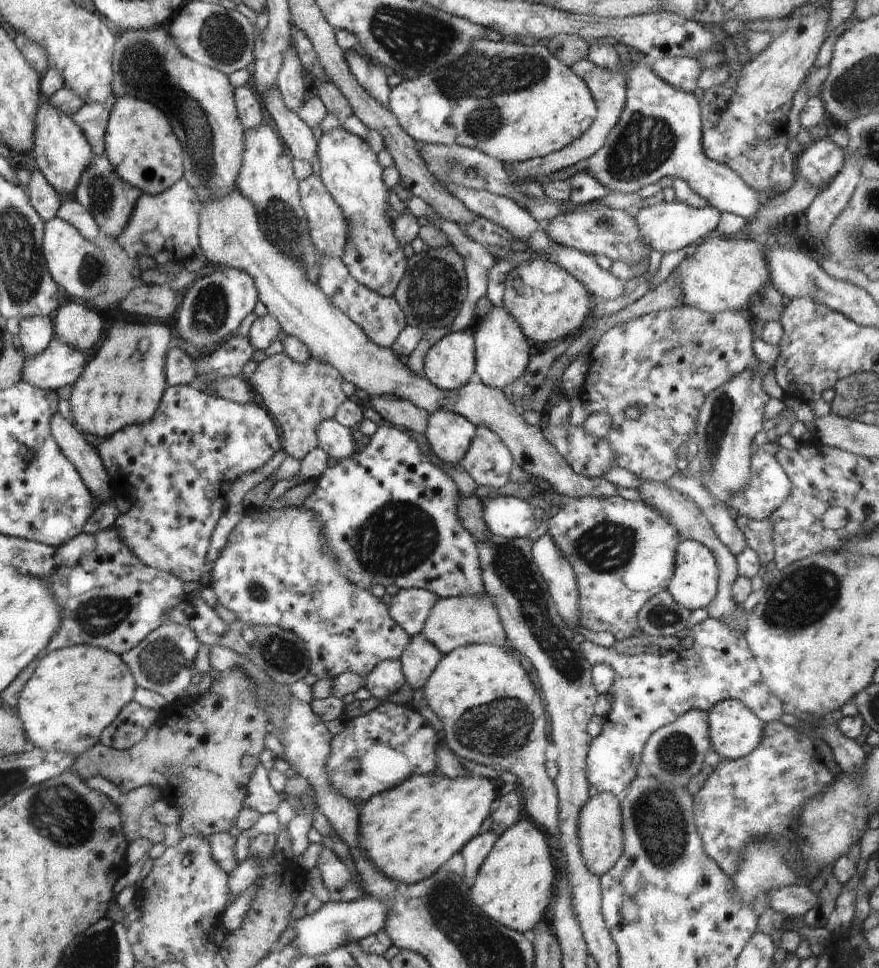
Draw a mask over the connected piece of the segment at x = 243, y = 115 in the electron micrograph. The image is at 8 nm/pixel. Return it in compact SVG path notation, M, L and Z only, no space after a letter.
M242 85L234 89L237 113L245 131L257 131L269 119L256 94Z

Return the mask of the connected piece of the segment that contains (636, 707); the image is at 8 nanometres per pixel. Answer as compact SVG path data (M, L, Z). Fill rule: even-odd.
M706 618L688 630L694 638L694 645L690 649L671 650L666 654L641 654L632 656L620 654L614 646L601 647L591 641L580 644L580 652L594 665L610 665L614 671L612 686L609 692L613 694L613 705L610 712L605 714L600 733L589 742L586 757L586 778L590 786L594 786L598 793L612 793L620 798L626 793L629 784L644 772L641 756L643 748L651 734L661 726L675 721L681 714L690 709L700 709L709 712L717 703L726 699L736 699L743 702L764 723L780 720L784 713L783 702L778 700L761 679L754 655L749 649L744 635L737 629L732 629L724 621Z

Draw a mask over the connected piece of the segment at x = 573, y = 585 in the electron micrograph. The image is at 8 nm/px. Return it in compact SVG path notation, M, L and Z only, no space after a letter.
M545 533L532 542L531 549L535 565L544 577L550 596L556 605L558 614L565 620L570 630L579 624L579 590L577 578L570 563L561 550L558 550L554 539Z

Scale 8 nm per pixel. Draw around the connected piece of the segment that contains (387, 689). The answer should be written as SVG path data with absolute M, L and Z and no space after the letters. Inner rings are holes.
M400 660L378 663L367 674L364 687L376 700L386 701L388 696L397 693L407 682L402 667Z

